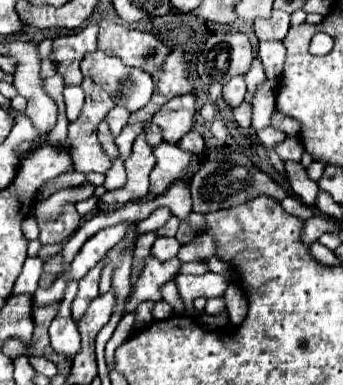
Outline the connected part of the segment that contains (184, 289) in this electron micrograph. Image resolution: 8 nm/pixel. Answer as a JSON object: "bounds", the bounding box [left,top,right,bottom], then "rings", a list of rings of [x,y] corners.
{"bounds":[174,272,228,318],"rings":[[[212,272],[202,274],[202,276],[184,276],[184,274],[180,274],[180,276],[176,276],[174,282],[176,282],[178,292],[180,292],[182,300],[184,300],[185,310],[188,310],[188,313],[185,314],[192,318],[199,318],[193,317],[193,302],[198,296],[204,296],[204,298],[222,298],[224,292],[226,292],[226,288],[228,288],[226,278],[222,278],[222,276],[218,276],[218,274],[212,274]]]}

